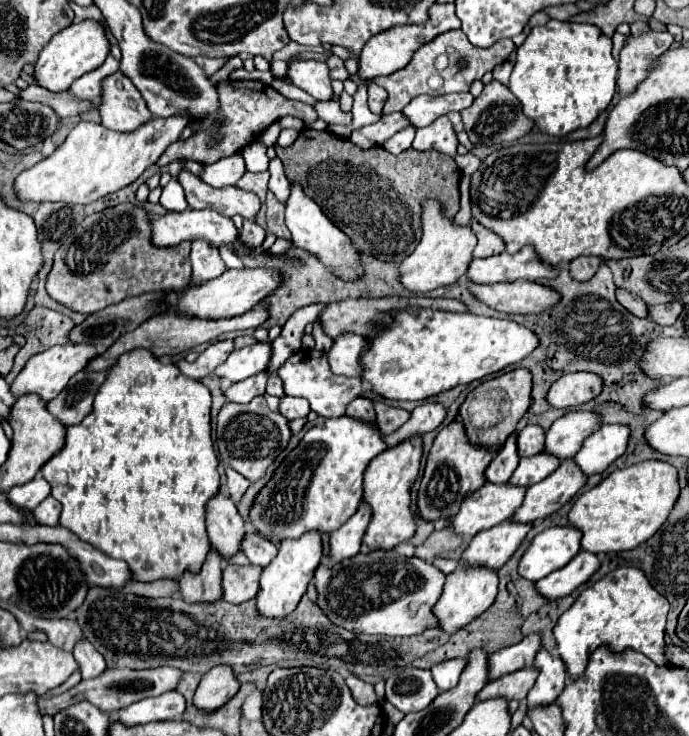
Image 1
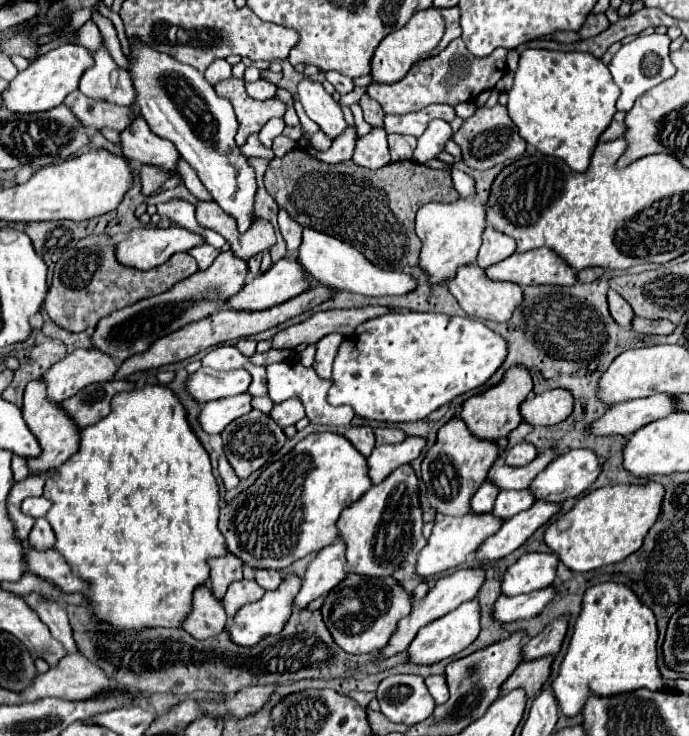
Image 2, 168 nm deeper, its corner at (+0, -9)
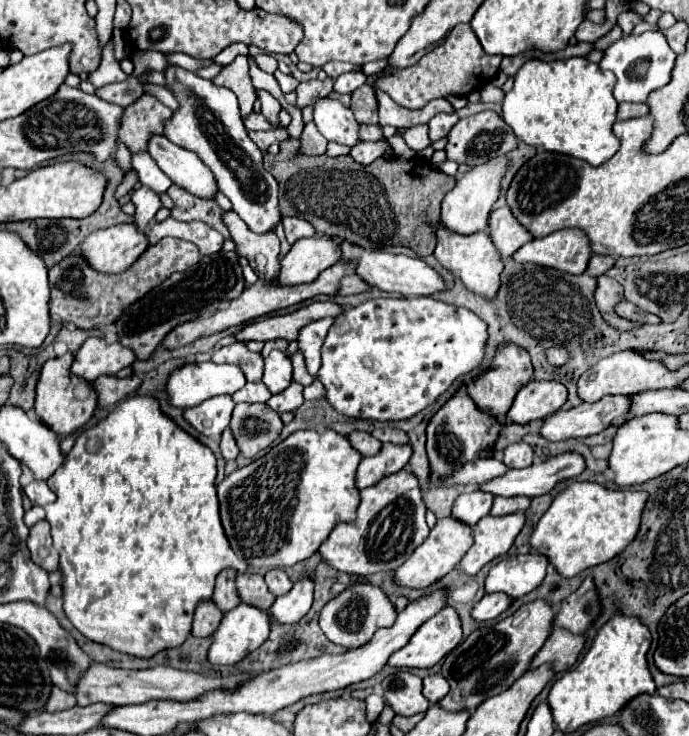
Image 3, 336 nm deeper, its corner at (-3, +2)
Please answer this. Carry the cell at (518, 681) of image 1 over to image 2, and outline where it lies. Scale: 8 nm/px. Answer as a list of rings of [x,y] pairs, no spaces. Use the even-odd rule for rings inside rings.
[[[547,655],[533,661],[521,661],[519,667],[513,671],[513,675],[503,683],[503,693],[519,687],[525,689],[527,697],[533,697],[535,693],[539,693],[545,681],[551,677],[553,659],[555,659],[553,655]]]

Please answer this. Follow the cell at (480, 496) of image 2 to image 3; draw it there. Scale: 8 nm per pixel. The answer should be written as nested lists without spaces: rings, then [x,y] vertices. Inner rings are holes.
[[[470,492],[470,494],[460,494],[454,502],[452,508],[452,516],[474,526],[480,518],[484,518],[486,514],[490,514],[490,506],[492,506],[494,496],[490,496],[490,492]]]

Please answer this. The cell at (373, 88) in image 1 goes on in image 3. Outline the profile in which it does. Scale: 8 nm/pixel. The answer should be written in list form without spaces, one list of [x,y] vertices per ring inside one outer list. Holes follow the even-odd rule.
[[[370,84],[360,86],[352,92],[350,110],[354,112],[360,124],[378,124],[378,104],[376,104],[376,90]]]

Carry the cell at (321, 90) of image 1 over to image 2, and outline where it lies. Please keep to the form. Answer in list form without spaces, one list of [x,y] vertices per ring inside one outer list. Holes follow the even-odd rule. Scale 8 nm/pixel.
[[[303,79],[299,83],[297,97],[299,97],[307,117],[313,123],[317,123],[319,129],[329,139],[337,139],[347,129],[347,121],[343,119],[339,103],[321,87],[321,83]]]

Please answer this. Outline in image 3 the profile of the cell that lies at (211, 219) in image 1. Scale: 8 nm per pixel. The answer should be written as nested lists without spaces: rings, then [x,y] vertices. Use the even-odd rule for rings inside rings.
[[[118,224],[92,232],[80,244],[80,252],[94,270],[118,274],[134,264],[148,246],[148,232],[138,230],[136,224]]]

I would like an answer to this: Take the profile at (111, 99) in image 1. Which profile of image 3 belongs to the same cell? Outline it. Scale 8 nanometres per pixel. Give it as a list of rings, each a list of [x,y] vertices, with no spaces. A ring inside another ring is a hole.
[[[154,136],[154,140],[150,140],[148,154],[174,184],[194,196],[214,198],[218,190],[216,180],[194,152],[176,146],[166,136]]]

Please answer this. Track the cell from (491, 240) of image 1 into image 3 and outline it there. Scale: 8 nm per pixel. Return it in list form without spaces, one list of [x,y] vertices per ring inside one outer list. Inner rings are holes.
[[[498,208],[490,214],[488,220],[488,236],[492,238],[498,254],[502,258],[510,258],[520,246],[532,240],[530,232],[512,216],[510,208]]]

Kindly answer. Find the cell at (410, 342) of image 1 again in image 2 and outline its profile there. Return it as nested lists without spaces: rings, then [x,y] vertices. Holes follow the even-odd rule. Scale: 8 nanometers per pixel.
[[[391,311],[361,323],[343,339],[333,361],[331,405],[351,405],[355,415],[379,423],[425,419],[457,395],[483,385],[507,357],[503,337],[471,317]]]

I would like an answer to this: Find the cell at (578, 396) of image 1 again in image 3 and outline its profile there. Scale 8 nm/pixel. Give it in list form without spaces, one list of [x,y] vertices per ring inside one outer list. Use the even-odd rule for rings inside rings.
[[[530,380],[516,394],[516,400],[508,412],[508,418],[518,424],[542,420],[558,412],[566,400],[568,400],[568,390],[564,384]]]

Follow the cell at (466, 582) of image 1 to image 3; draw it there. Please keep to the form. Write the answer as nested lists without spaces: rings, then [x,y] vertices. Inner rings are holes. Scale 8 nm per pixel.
[[[444,606],[436,616],[426,620],[410,642],[394,652],[388,660],[396,668],[430,668],[440,662],[452,648],[462,642],[462,624],[456,608]]]

